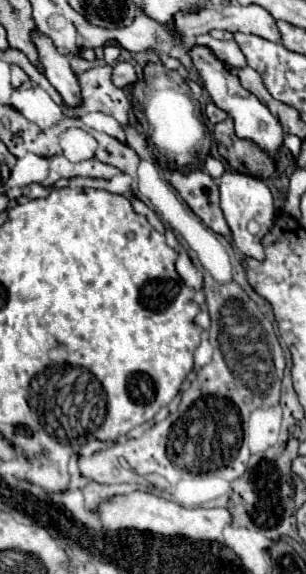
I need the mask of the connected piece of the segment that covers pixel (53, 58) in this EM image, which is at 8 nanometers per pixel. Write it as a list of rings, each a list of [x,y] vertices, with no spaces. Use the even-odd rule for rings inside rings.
[[[35,30],[35,34],[31,34],[31,40],[35,42],[35,48],[39,50],[39,62],[43,66],[43,74],[53,84],[53,88],[61,94],[63,102],[69,106],[79,104],[79,100],[81,100],[79,84],[69,66],[67,56],[63,56],[57,50],[57,46],[51,42],[51,38],[47,38],[45,34],[39,34],[39,30]]]

